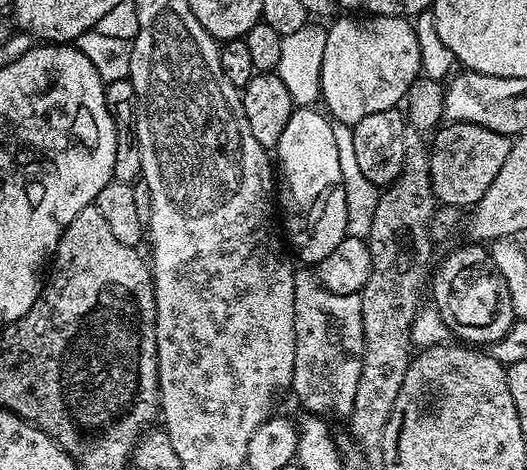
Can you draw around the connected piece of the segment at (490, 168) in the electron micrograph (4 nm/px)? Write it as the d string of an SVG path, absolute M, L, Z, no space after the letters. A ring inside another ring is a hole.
M448 122L435 131L430 142L430 180L432 191L439 205L454 205L471 208L494 184L494 176L510 152L509 135L499 134L490 128L482 128L473 122Z

